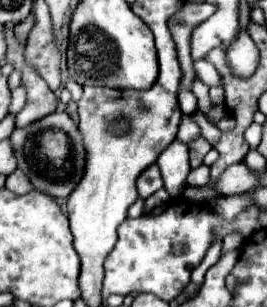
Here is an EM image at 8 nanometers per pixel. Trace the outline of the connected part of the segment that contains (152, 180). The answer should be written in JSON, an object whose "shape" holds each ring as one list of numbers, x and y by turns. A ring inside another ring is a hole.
{"shape":[[152,164,150,168,146,168,146,170,140,174,136,186,140,198,144,198,144,200,146,200,148,196,152,196,154,192,158,192,158,190,164,186,164,184,162,184,162,176,160,176,158,166]]}

